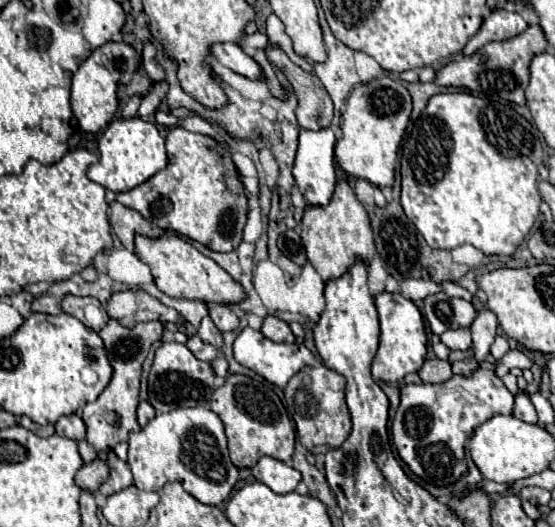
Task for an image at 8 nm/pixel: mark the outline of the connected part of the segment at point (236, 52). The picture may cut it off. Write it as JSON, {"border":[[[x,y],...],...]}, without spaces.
{"border":[[[218,42],[218,44],[212,44],[210,46],[210,54],[212,58],[216,58],[222,66],[234,70],[236,74],[242,74],[250,80],[260,80],[264,78],[262,74],[262,68],[254,62],[254,58],[246,56],[242,52],[242,48],[238,44],[232,44],[232,42]]]}

